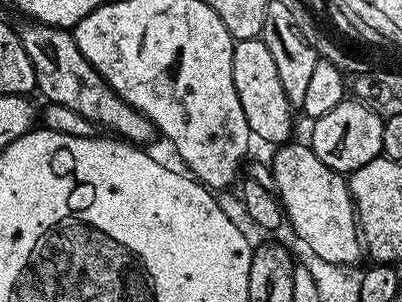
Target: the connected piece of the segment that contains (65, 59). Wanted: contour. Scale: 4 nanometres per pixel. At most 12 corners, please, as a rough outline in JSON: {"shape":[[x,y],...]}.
{"shape":[[19,26],[45,102],[137,147],[157,136],[69,30]]}

